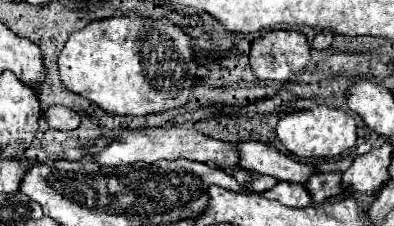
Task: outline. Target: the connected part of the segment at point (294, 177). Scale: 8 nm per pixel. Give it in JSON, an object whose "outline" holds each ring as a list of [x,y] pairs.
{"outline":[[[238,142],[238,168],[250,170],[256,174],[268,174],[282,182],[304,184],[308,176],[314,172],[314,166],[308,162],[300,162],[292,156],[282,154],[278,148],[266,142]]]}

